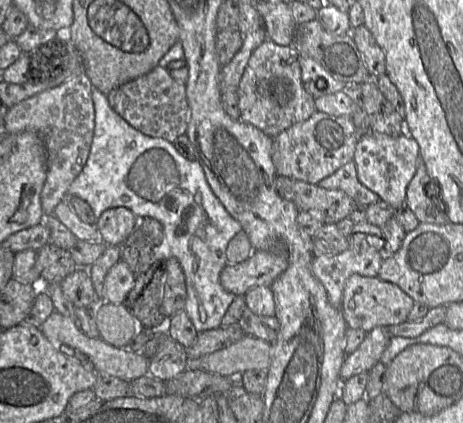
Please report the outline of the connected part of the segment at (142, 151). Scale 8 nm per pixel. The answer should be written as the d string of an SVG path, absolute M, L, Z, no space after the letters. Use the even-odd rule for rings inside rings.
M95 87L92 88L92 99L95 127L91 149L82 171L70 184L67 195L75 195L86 201L96 219L107 209L126 207L138 219L154 218L159 221L164 228L164 250L179 261L185 275L185 312L198 333L220 327L222 318L237 297L221 286L220 273L227 265L227 246L230 240L243 230L241 224L227 212L215 196L197 160L186 159L172 142L147 136L133 128L111 108L107 95Z

